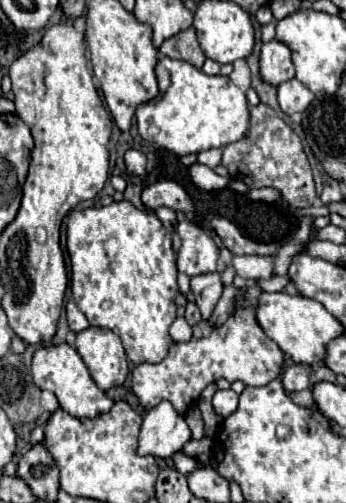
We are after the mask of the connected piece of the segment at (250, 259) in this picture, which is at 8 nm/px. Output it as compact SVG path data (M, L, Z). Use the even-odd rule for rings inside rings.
M221 247L219 259L225 267L235 269L235 273L243 279L269 279L273 275L273 261L271 257L257 257L257 255L233 255L229 249Z

